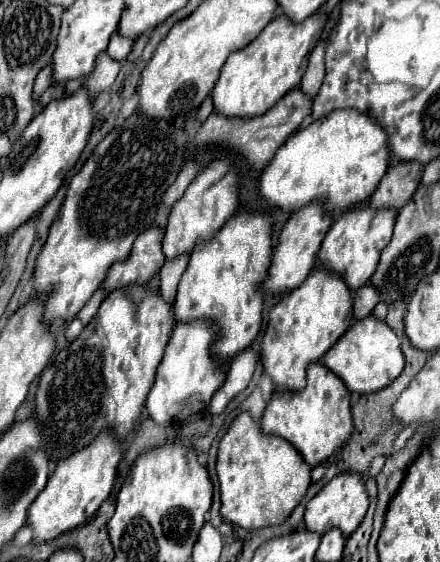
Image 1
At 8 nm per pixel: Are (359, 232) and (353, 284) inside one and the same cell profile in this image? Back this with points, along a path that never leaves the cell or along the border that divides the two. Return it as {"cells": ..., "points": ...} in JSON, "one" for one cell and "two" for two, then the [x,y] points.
{"cells":"one","points":[[361,258]]}

